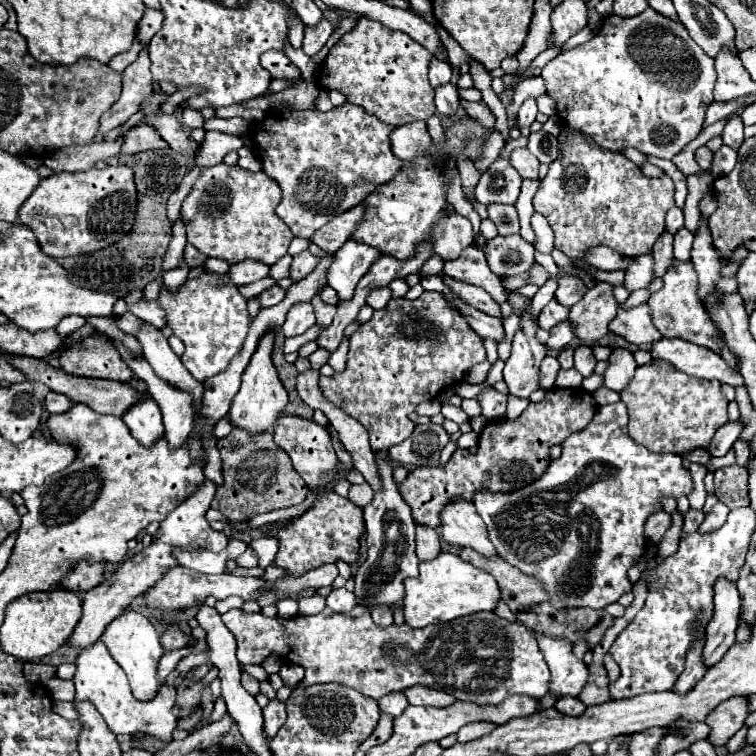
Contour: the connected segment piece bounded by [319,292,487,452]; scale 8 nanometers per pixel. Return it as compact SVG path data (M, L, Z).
M423 292L413 302L397 298L389 300L383 310L375 310L373 318L361 324L361 328L351 336L347 370L335 374L333 378L321 376L319 386L329 402L333 402L355 420L361 420L369 432L373 452L387 452L393 444L403 442L413 432L415 424L409 420L409 414L419 402L437 398L445 388L459 382L471 366L483 362L485 358L487 354L483 340L477 336L477 332L473 332L467 320L457 310L453 310L439 292Z

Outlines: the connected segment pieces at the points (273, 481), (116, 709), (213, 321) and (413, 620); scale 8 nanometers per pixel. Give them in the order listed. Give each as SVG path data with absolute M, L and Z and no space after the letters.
M233 428L229 436L217 442L217 448L221 452L221 470L225 484L217 488L211 508L223 512L229 522L247 522L257 514L289 508L305 500L309 486L295 472L289 456L281 448L277 448L269 432L251 436L239 428Z
M99 640L93 646L85 648L77 656L77 672L75 672L75 688L77 696L75 700L89 700L99 714L105 718L109 730L113 734L133 734L133 732L145 732L153 738L159 738L163 742L171 742L171 732L177 726L177 716L173 716L175 706L175 688L161 686L155 700L139 702L133 698L129 682L125 672L121 672L121 666L111 658L105 644Z
M201 274L197 280L187 280L175 296L169 296L169 292L165 290L161 290L159 296L161 306L167 312L167 324L171 326L173 334L179 336L185 344L181 362L185 364L185 368L189 368L189 372L193 372L193 378L201 382L227 368L231 358L239 352L251 322L247 300L239 294L237 286L217 286L217 282L225 278L227 276Z
M443 552L431 562L419 564L419 576L405 580L405 622L411 628L425 628L429 624L443 624L475 612L493 612L499 602L499 588L493 576L463 562L457 554Z

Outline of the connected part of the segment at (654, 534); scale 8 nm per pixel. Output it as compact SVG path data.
M655 512L645 524L645 538L647 538L647 542L659 544L669 526L671 526L671 516L667 512Z

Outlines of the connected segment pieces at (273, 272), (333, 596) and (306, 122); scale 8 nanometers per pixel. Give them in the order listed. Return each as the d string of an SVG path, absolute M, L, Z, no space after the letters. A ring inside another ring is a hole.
M285 254L285 256L283 256L279 262L275 262L275 264L271 266L269 276L271 276L273 280L287 278L287 276L289 276L289 266L291 266L291 256L289 256L289 254Z
M335 588L329 596L327 596L327 606L333 612L349 612L353 610L353 606L357 604L357 598L353 596L353 592L349 592L347 588Z
M349 102L329 112L269 110L263 120L251 124L251 146L257 148L265 174L283 190L275 214L291 228L293 236L311 238L321 226L361 204L369 192L397 174L403 162L391 152L391 132L389 124L381 124L361 106Z

